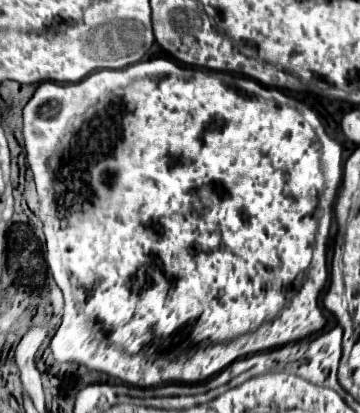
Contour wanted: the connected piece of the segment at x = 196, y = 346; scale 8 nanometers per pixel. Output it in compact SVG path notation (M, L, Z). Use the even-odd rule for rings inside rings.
M164 58L149 59L125 69L95 72L78 83L42 82L30 102L24 106L24 148L42 204L38 218L44 224L48 272L56 282L60 282L60 274L68 274L68 278L76 278L76 286L84 286L84 304L64 304L64 318L50 342L50 350L58 362L86 366L88 370L104 372L140 388L168 382L202 382L224 370L236 358L302 340L326 324L326 316L320 306L320 294L329 279L325 256L334 219L336 192L342 184L343 146L327 133L313 108L282 90L266 87L243 76L237 77L236 90L234 86L228 86L224 78L220 78L220 72L202 68L192 68L190 78L176 74L188 74L188 68ZM111 87L120 88L120 96L112 96L111 99ZM48 158L50 166L44 170L44 162L48 162Z

